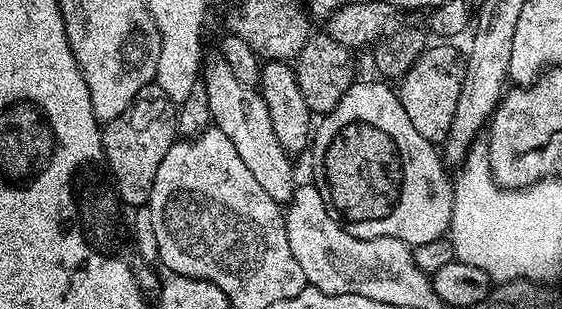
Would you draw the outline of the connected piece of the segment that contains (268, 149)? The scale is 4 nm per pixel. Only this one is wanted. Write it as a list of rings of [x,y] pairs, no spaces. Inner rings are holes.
[[[218,55],[206,58],[201,69],[201,82],[209,97],[209,111],[214,128],[225,131],[225,136],[233,143],[237,155],[249,167],[249,172],[257,183],[261,183],[261,191],[269,195],[278,203],[286,203],[291,200],[297,178],[291,170],[292,158],[277,143],[277,135],[273,132],[273,123],[269,120],[269,107],[265,107],[263,97],[258,88],[248,87],[237,83],[233,71],[229,71],[229,63]]]

